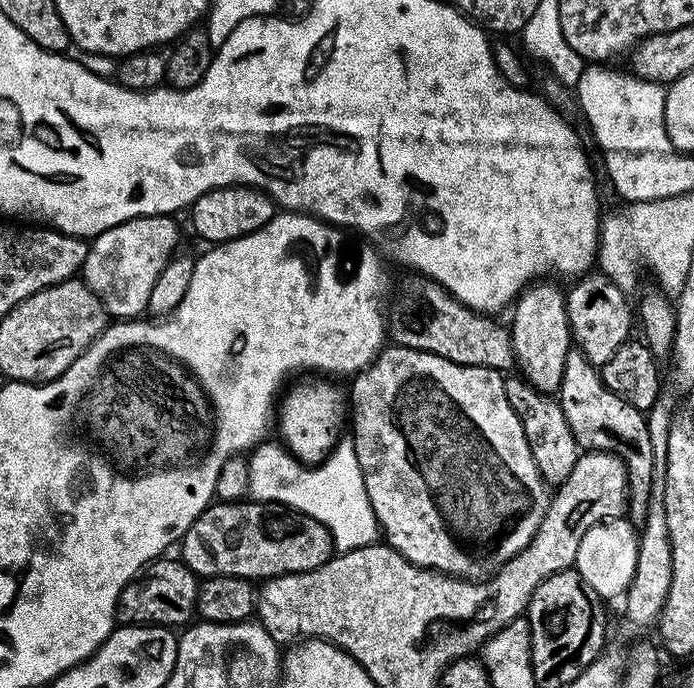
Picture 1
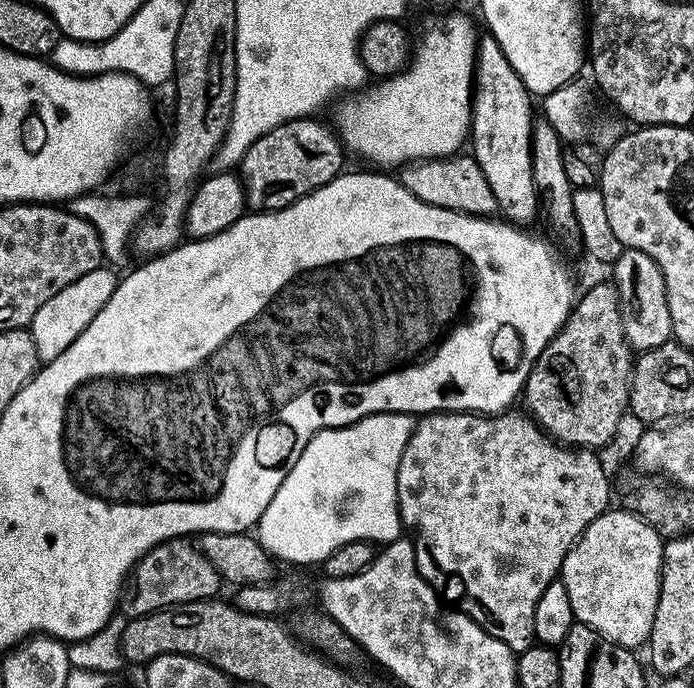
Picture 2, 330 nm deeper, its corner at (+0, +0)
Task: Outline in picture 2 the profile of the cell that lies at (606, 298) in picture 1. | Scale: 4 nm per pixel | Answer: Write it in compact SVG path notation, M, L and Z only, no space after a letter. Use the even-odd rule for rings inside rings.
M625 248L614 265L616 278L614 285L620 299L621 318L624 323L625 338L637 353L650 350L654 346L662 346L673 339L670 306L666 302L666 282L662 278L662 270L650 254L642 254L642 250Z

